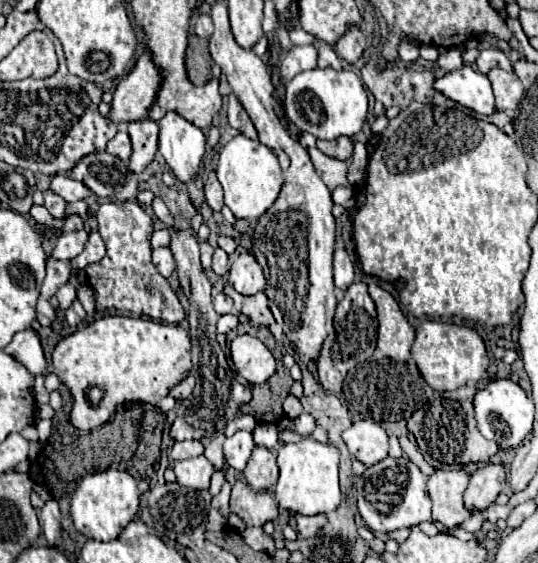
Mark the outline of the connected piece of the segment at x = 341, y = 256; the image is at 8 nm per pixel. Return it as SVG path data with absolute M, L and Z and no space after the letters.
M344 248L334 250L334 284L346 290L354 282L354 266Z

